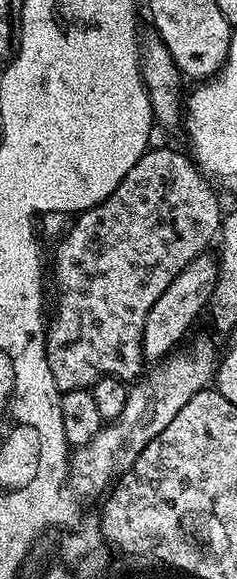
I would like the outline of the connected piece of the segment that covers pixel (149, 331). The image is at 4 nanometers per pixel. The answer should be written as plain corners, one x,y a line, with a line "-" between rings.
211,252
198,254
188,266
180,272
177,280
161,292
161,300
149,308
149,316
145,316
145,328
141,332
141,348
143,357
148,363
155,364
166,359
184,341
187,329
199,318
199,313
208,309
215,293
215,285
219,279
219,263

